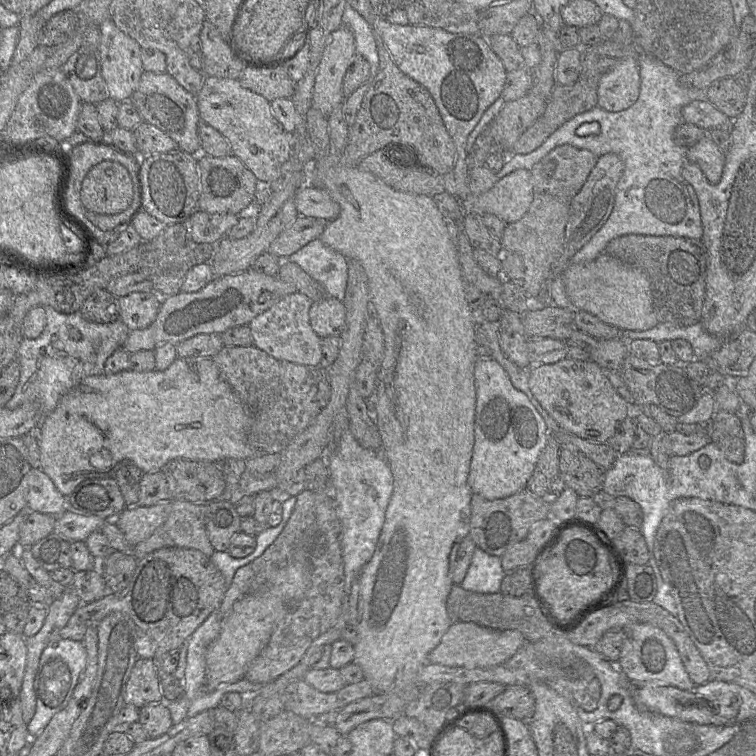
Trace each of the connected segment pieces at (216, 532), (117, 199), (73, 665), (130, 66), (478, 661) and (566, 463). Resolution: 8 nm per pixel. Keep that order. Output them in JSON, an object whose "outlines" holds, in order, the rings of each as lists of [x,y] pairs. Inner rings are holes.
{"outlines":[[[[219,498],[205,505],[205,526],[215,551],[227,551],[232,537],[240,531],[241,518],[235,505]]],[[[105,160],[85,175],[80,199],[87,211],[115,214],[130,207],[134,198],[131,176],[119,162]]],[[[69,639],[52,641],[42,652],[34,679],[35,714],[27,724],[30,738],[38,736],[55,714],[64,709],[79,683],[87,663],[87,652],[82,642]]],[[[110,17],[105,19],[99,28],[101,38],[98,50],[108,97],[117,103],[129,100],[136,90],[144,71],[141,61],[142,48],[133,38],[122,32]]],[[[460,622],[449,627],[438,646],[427,656],[427,663],[468,669],[490,668],[509,660],[525,642],[517,630],[500,631],[472,622]]],[[[561,447],[558,467],[558,476],[578,497],[593,497],[602,489],[604,470],[576,449]]]]}

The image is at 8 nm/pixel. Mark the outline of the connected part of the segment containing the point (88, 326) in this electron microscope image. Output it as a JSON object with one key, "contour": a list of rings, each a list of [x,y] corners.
{"contour":[[[43,306],[46,326],[35,339],[24,338],[17,352],[20,378],[16,390],[5,407],[13,410],[27,402],[37,402],[41,420],[50,414],[60,399],[84,378],[102,375],[106,360],[123,346],[130,330],[121,321],[96,323],[86,320],[80,311],[65,314],[51,306]]]}

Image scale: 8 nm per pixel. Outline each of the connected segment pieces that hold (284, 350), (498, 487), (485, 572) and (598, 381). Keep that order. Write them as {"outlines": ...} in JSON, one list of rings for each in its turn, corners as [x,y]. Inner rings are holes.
{"outlines":[[[[295,292],[256,316],[248,324],[253,340],[252,345],[278,360],[319,367],[321,338],[313,331],[309,322],[311,304],[312,301],[307,296]]],[[[478,360],[474,367],[476,388],[474,444],[467,484],[472,493],[487,500],[511,496],[524,489],[548,440],[548,429],[528,397],[514,388],[504,369],[494,360]]],[[[475,547],[460,587],[474,593],[495,594],[500,591],[505,574],[501,566],[501,557],[489,555]]],[[[562,359],[556,363],[533,365],[528,385],[540,406],[557,423],[558,427],[592,443],[607,443],[620,423],[629,416],[642,413],[642,407],[626,402],[613,388],[606,371],[590,359],[587,361]]]]}

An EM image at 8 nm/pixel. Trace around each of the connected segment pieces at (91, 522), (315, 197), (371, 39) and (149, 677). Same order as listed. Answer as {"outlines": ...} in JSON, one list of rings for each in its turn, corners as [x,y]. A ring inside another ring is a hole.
{"outlines":[[[[71,509],[56,517],[54,532],[68,542],[83,541],[95,531],[99,531],[106,522],[97,516],[87,516]]],[[[310,184],[303,185],[295,194],[295,206],[299,216],[329,222],[338,217],[340,206],[323,189]]],[[[348,3],[342,16],[342,25],[348,27],[354,34],[356,53],[361,54],[370,64],[370,76],[367,84],[371,84],[379,68],[375,33],[365,18]]],[[[137,659],[126,684],[124,701],[138,709],[162,701],[153,659]]]]}

